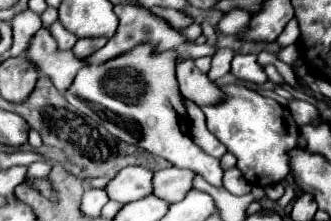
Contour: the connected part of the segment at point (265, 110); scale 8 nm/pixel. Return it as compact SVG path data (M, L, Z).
M225 85L229 99L221 107L205 107L209 131L237 157L237 167L243 177L255 187L281 183L289 175L287 151L297 145L299 129L289 111L275 99L267 99L243 85Z

